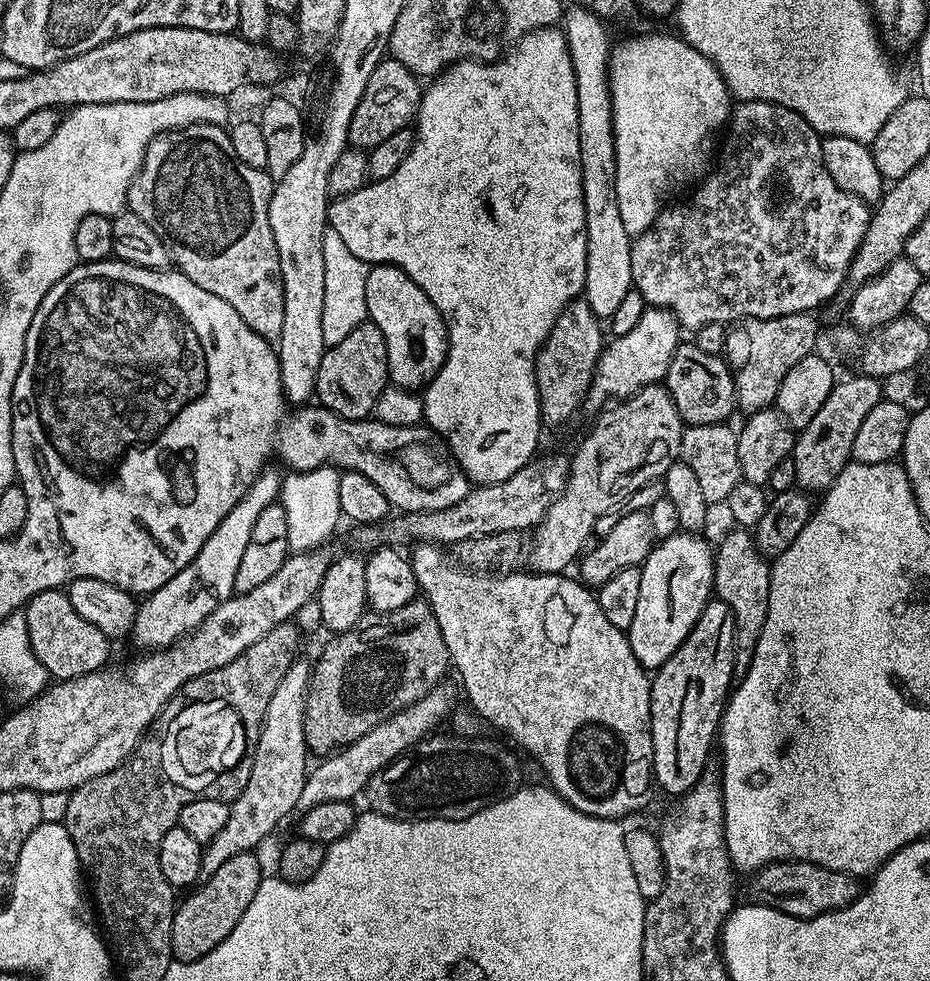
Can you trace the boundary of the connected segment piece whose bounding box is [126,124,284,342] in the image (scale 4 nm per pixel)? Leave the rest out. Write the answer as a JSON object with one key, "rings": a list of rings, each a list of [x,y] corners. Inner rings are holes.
{"rings":[[[188,124],[185,128],[173,128],[171,132],[163,132],[161,136],[155,136],[152,139],[144,155],[142,166],[132,180],[132,185],[128,187],[126,205],[127,211],[138,214],[138,218],[142,218],[142,222],[146,222],[146,226],[150,226],[150,230],[154,230],[154,234],[158,234],[160,241],[168,248],[169,257],[175,263],[176,260],[180,263],[177,264],[179,271],[184,272],[186,278],[190,278],[190,282],[202,286],[202,290],[210,290],[210,294],[218,294],[218,298],[222,298],[222,302],[230,302],[230,306],[234,306],[234,310],[238,310],[242,322],[246,322],[246,326],[250,326],[250,330],[254,330],[261,338],[269,342],[279,341],[282,334],[282,310],[284,309],[282,270],[278,262],[278,246],[274,246],[274,234],[270,230],[270,214],[268,213],[273,187],[274,181],[265,169],[246,166],[246,162],[242,162],[242,158],[238,158],[238,154],[234,154],[234,146],[230,146],[227,131],[221,125]]]}

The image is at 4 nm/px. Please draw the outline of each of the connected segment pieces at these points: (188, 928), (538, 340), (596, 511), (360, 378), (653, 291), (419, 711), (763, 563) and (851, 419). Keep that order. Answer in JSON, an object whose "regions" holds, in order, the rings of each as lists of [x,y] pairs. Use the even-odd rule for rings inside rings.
{"regions":[[[[255,851],[234,854],[203,883],[193,887],[185,895],[189,895],[185,900],[183,897],[177,903],[172,919],[172,955],[176,960],[197,960],[210,954],[210,950],[214,950],[214,946],[221,944],[226,934],[238,926],[238,918],[246,914],[246,906],[250,906],[262,879],[260,860],[256,855]]],[[[541,26],[527,32],[520,39],[515,51],[507,58],[495,62],[458,60],[449,64],[433,80],[436,81],[429,88],[427,85],[423,89],[420,108],[414,117],[412,149],[406,154],[406,158],[402,158],[402,166],[398,166],[398,170],[394,170],[390,178],[365,184],[362,192],[335,197],[330,204],[330,227],[365,264],[393,264],[395,268],[401,268],[427,294],[430,302],[436,304],[437,310],[444,313],[448,331],[448,353],[444,359],[444,366],[426,385],[422,396],[425,407],[423,419],[427,427],[448,441],[448,449],[452,451],[452,456],[460,461],[460,468],[468,473],[469,481],[478,486],[483,482],[504,480],[511,473],[531,464],[537,455],[535,448],[540,444],[542,417],[538,386],[534,383],[534,358],[546,342],[554,322],[564,313],[567,304],[577,299],[584,290],[588,251],[578,142],[578,86],[574,78],[568,39],[556,26]]],[[[663,383],[639,388],[633,396],[627,396],[624,400],[605,407],[597,416],[600,417],[597,418],[596,425],[581,442],[576,457],[571,457],[568,484],[545,507],[544,517],[531,533],[526,564],[537,574],[560,574],[568,570],[571,564],[573,567],[585,551],[586,545],[593,539],[594,522],[598,522],[602,514],[617,511],[642,486],[663,478],[668,467],[681,455],[680,447],[686,425],[678,414],[678,406],[674,406],[674,398],[670,398]]],[[[365,322],[354,326],[354,330],[350,330],[350,334],[346,334],[346,338],[342,338],[342,342],[325,347],[324,357],[318,366],[314,396],[323,407],[328,408],[342,418],[347,420],[367,420],[375,413],[379,395],[382,394],[388,383],[386,338],[382,334],[382,330],[378,330],[376,324]]],[[[742,100],[731,109],[730,127],[732,133],[724,144],[724,153],[720,156],[720,165],[713,167],[702,180],[698,189],[689,200],[676,204],[673,208],[665,207],[660,212],[651,228],[635,237],[632,241],[630,266],[632,267],[632,283],[635,291],[642,294],[645,305],[653,308],[665,308],[676,315],[681,329],[695,330],[710,322],[728,326],[745,318],[749,320],[769,320],[786,314],[812,312],[819,304],[824,304],[848,280],[848,268],[860,249],[862,238],[872,221],[869,205],[862,198],[848,194],[830,178],[822,158],[821,135],[815,132],[797,112],[786,106],[778,106],[774,102],[761,100]]],[[[441,682],[436,685],[434,690],[430,690],[418,702],[414,702],[409,708],[403,708],[401,712],[396,712],[390,718],[386,718],[378,726],[374,726],[374,730],[370,730],[366,734],[362,734],[362,738],[358,738],[352,744],[347,744],[345,748],[339,749],[321,759],[320,765],[313,767],[309,771],[306,782],[302,786],[302,798],[298,798],[298,809],[313,808],[322,802],[349,802],[355,801],[355,796],[359,797],[364,791],[364,787],[368,785],[368,780],[374,774],[378,774],[383,768],[387,768],[394,760],[399,760],[405,752],[416,747],[421,740],[429,735],[431,728],[436,727],[444,720],[447,721],[451,717],[456,704],[456,692],[458,696],[458,688],[455,683]]],[[[739,526],[731,529],[714,548],[714,589],[715,599],[726,602],[734,614],[734,666],[735,675],[742,677],[750,670],[758,638],[762,638],[762,626],[766,626],[766,614],[770,606],[770,578],[772,569],[769,561],[756,548],[756,537],[749,529]]],[[[855,374],[837,379],[830,390],[830,398],[822,402],[822,410],[810,418],[806,427],[799,429],[796,445],[792,447],[790,459],[794,462],[796,488],[809,494],[823,494],[842,474],[842,470],[852,460],[852,447],[858,429],[866,422],[866,414],[878,406],[882,398],[881,381],[875,376]]]]}

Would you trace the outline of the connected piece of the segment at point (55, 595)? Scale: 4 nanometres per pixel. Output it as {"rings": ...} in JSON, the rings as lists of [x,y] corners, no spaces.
{"rings":[[[51,588],[45,592],[40,592],[28,601],[23,609],[22,615],[26,618],[26,628],[30,634],[30,646],[46,666],[49,677],[57,681],[69,680],[85,676],[91,672],[98,672],[109,663],[108,644],[110,638],[98,630],[98,626],[93,626],[70,606],[70,598],[67,591],[59,588]]]}

